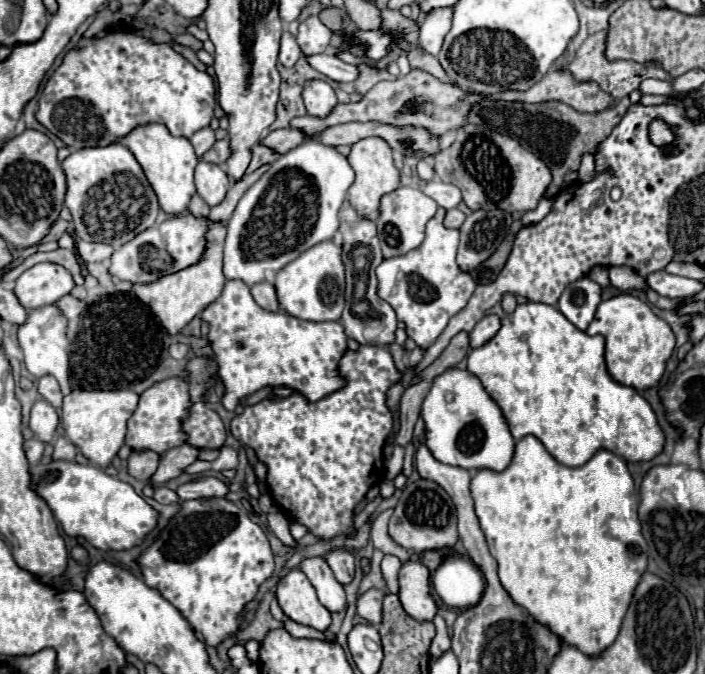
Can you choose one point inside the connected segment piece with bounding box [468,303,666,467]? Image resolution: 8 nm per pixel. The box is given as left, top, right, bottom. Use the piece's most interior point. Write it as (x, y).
(549, 378)

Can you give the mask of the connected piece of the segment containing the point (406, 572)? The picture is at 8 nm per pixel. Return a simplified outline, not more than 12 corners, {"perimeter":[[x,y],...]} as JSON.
{"perimeter":[[420,561],[398,573],[400,603],[416,621],[432,621],[430,573]]}

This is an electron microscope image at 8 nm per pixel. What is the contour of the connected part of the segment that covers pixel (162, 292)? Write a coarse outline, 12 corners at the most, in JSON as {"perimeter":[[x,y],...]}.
{"perimeter":[[210,223],[206,257],[154,285],[134,285],[168,335],[224,289],[226,227]]}

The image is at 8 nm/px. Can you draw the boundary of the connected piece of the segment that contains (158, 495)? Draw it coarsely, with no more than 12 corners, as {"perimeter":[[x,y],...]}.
{"perimeter":[[156,487],[154,499],[158,503],[176,503],[180,497],[168,487]]}

